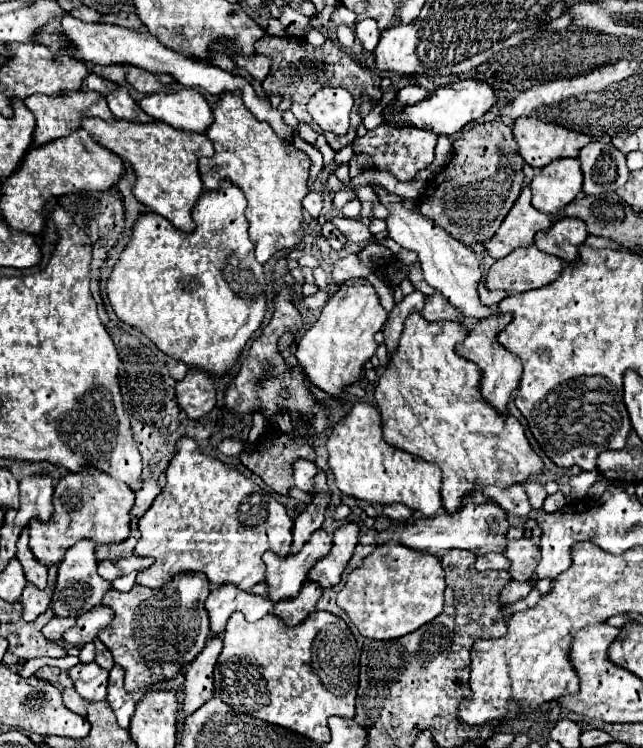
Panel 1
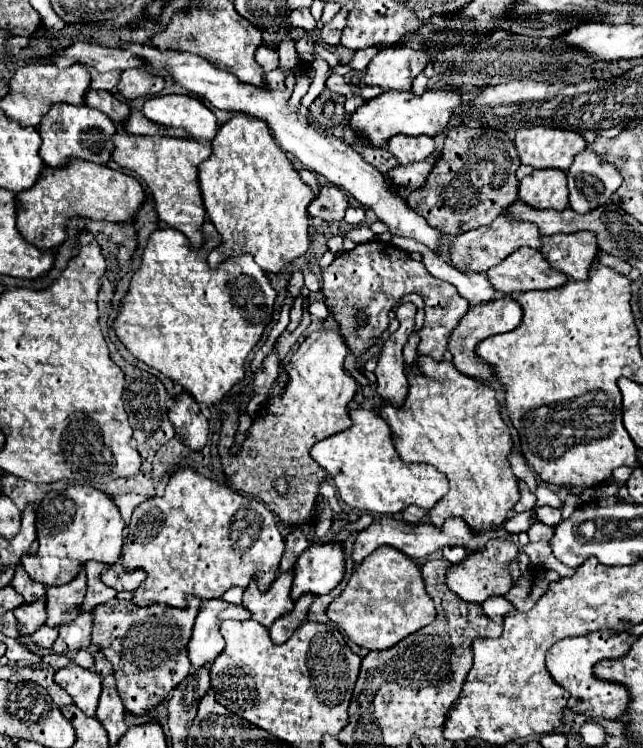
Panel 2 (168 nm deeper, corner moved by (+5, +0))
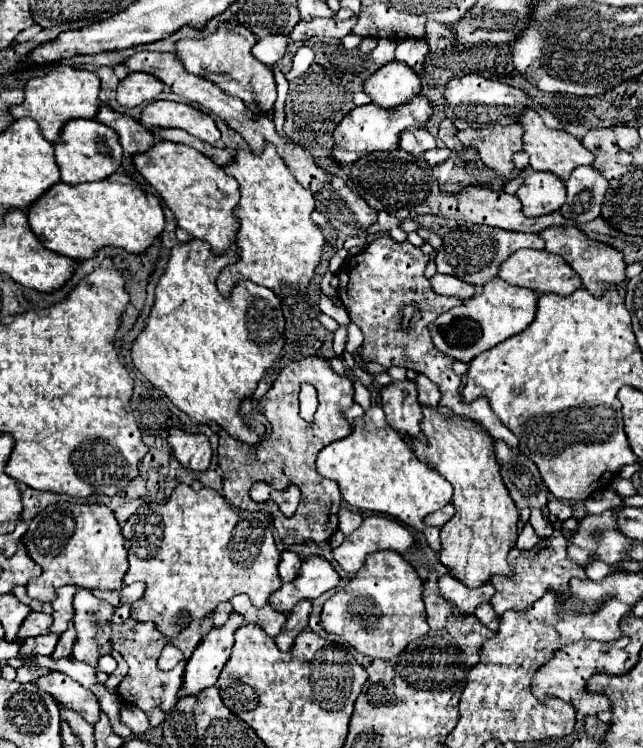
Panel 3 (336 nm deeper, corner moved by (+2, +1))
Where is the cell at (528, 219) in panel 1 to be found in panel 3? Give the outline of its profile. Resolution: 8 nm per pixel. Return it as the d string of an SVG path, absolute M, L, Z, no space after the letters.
M464 225L454 227L454 229L446 231L442 241L444 241L442 249L436 253L438 273L454 275L472 285L486 285L488 281L492 281L498 275L498 267L502 265L502 261L506 261L514 251L518 251L522 247L544 249L544 241L534 233L500 231L500 229L488 227L488 225L474 225L470 229Z

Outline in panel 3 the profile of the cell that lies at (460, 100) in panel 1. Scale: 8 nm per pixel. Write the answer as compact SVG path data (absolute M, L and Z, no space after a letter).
M416 95L408 103L402 103L400 107L394 109L376 107L376 103L356 107L340 121L340 125L334 131L334 147L332 147L334 159L338 163L348 165L374 151L392 151L398 147L402 131L412 127L424 127L430 121L432 113L434 113L434 105L424 95Z

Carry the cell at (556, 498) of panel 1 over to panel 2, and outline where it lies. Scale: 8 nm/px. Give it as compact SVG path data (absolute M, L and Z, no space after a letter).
M541 506L541 508L537 508L535 516L537 516L539 522L543 522L543 524L547 524L547 526L557 526L557 524L561 522L561 510L555 510L555 508L551 508L551 506Z

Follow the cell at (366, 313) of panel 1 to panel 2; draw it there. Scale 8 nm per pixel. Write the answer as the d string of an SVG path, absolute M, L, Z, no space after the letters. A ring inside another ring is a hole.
M317 330L309 334L285 366L289 382L285 384L281 394L271 396L265 408L261 408L253 418L247 440L241 446L241 454L233 456L225 452L227 448L219 448L229 488L243 496L259 498L269 506L273 514L285 520L287 526L315 522L313 508L317 506L319 484L325 482L327 472L319 464L315 464L315 460L311 460L309 450L315 442L343 432L351 426L347 404L355 396L357 382L343 370L343 360L347 354L349 348L345 348L345 340L341 340L341 334L333 330ZM283 476L289 480L293 498L279 498L273 492L275 478ZM289 504L293 506L293 514L289 514L287 510Z

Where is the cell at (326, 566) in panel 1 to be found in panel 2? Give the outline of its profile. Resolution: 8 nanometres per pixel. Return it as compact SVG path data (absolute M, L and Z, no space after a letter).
M313 544L297 560L293 568L291 598L303 594L329 594L343 580L345 558L341 544Z

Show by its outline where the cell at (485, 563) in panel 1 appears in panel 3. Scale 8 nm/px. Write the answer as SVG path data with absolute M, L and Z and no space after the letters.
M381 406L370 407L362 417L354 419L352 425L354 431L348 437L334 441L320 451L316 461L318 473L338 483L342 499L348 505L360 511L386 513L416 527L426 535L434 553L438 553L441 550L439 528L426 527L422 519L450 503L452 485L438 471L432 471L416 459L404 437L388 425Z

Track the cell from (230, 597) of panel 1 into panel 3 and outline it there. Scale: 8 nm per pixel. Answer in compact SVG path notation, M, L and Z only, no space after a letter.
M230 611L228 621L222 627L214 627L204 635L184 671L182 691L186 695L198 695L202 689L216 685L216 679L232 653L234 631L242 623L244 617L236 615L236 611Z

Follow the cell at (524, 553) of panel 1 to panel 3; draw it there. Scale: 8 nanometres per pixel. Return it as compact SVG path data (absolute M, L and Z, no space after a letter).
M444 573L438 579L438 587L440 587L440 595L448 599L456 607L458 613L474 613L474 609L480 603L490 601L490 597L496 593L492 583L468 589L464 583L460 583L460 579L456 579L450 573Z

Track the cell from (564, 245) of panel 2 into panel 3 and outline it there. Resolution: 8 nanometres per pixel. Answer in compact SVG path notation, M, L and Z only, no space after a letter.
M548 227L546 231L540 233L540 237L546 241L546 251L554 253L554 255L562 255L562 259L580 275L582 285L594 297L602 295L598 281L606 281L606 283L612 283L612 285L620 285L624 281L626 263L624 263L620 251L616 251L614 247L602 245L594 239L588 239L588 235L584 235L580 229L576 229L576 227Z

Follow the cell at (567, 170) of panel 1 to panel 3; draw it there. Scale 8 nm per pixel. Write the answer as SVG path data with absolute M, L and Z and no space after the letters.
M534 171L516 191L516 197L522 203L524 215L538 217L558 211L562 207L566 199L566 185L562 179L556 179L556 175Z

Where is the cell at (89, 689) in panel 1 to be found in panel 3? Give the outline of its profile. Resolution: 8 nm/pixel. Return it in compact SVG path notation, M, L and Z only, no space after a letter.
M50 671L48 675L42 675L36 683L40 689L48 691L58 703L66 703L68 707L80 711L88 723L94 725L100 717L98 697L90 689L82 687L78 681L70 679L68 675L60 671Z

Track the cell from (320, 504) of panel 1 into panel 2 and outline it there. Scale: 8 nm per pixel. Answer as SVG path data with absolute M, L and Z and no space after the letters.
M299 528L291 530L291 532L289 532L289 536L287 536L285 554L283 554L283 558L281 558L279 570L281 570L281 572L289 572L289 570L293 570L293 566L295 566L295 562L297 562L299 554L301 554L307 546L309 546L309 542L307 542L305 534L303 534Z

